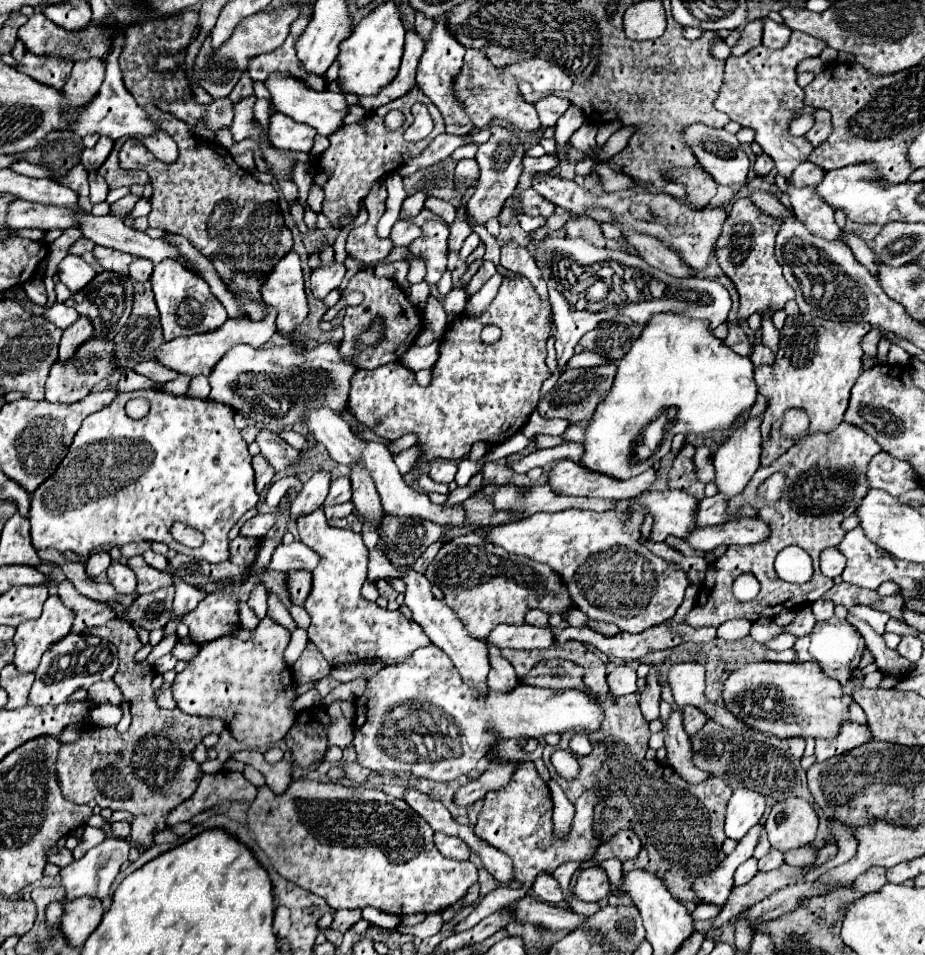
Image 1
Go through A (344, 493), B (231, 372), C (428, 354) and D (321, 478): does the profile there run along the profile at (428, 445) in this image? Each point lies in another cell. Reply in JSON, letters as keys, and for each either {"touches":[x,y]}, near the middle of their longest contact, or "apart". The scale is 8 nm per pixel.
{"A":"apart","B":{"touches":[349,387]},"C":{"touches":[438,353]},"D":"apart"}

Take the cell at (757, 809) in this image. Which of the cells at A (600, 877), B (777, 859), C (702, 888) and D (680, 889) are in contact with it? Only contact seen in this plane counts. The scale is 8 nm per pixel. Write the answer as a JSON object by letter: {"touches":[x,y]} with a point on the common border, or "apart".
{"A":"apart","B":"apart","C":{"touches":[747,832]},"D":{"touches":[724,816]}}

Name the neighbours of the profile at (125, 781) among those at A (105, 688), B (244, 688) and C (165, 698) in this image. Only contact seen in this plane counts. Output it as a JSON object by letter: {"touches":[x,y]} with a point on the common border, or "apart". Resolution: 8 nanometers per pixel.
{"A":{"touches":[120,689]},"B":{"touches":[203,716]},"C":{"touches":[162,707]}}

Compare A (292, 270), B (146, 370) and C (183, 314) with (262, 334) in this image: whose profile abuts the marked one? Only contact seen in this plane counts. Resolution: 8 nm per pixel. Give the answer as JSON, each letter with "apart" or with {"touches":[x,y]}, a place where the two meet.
{"A":{"touches":[275,316]},"B":{"touches":[165,366]},"C":{"touches":[198,333]}}

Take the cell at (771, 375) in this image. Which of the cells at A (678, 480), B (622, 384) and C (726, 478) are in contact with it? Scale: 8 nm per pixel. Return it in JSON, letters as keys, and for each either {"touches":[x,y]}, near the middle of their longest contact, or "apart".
{"A":"apart","B":{"touches":[755,381]},"C":{"touches":[761,439]}}

